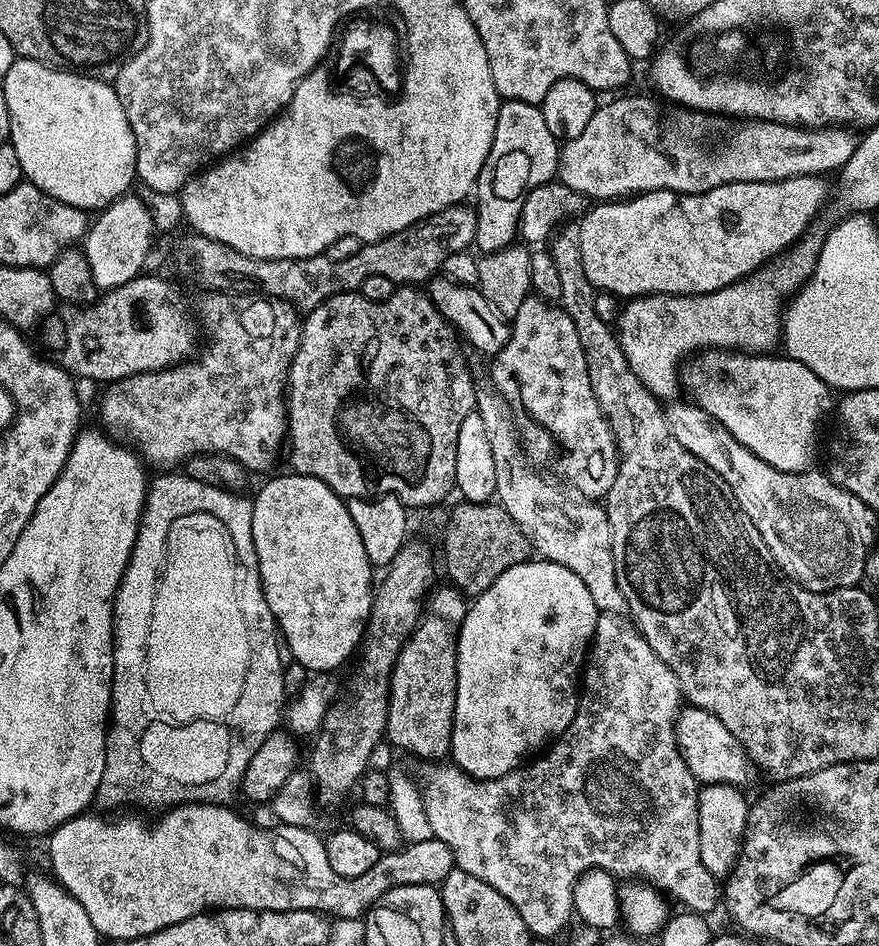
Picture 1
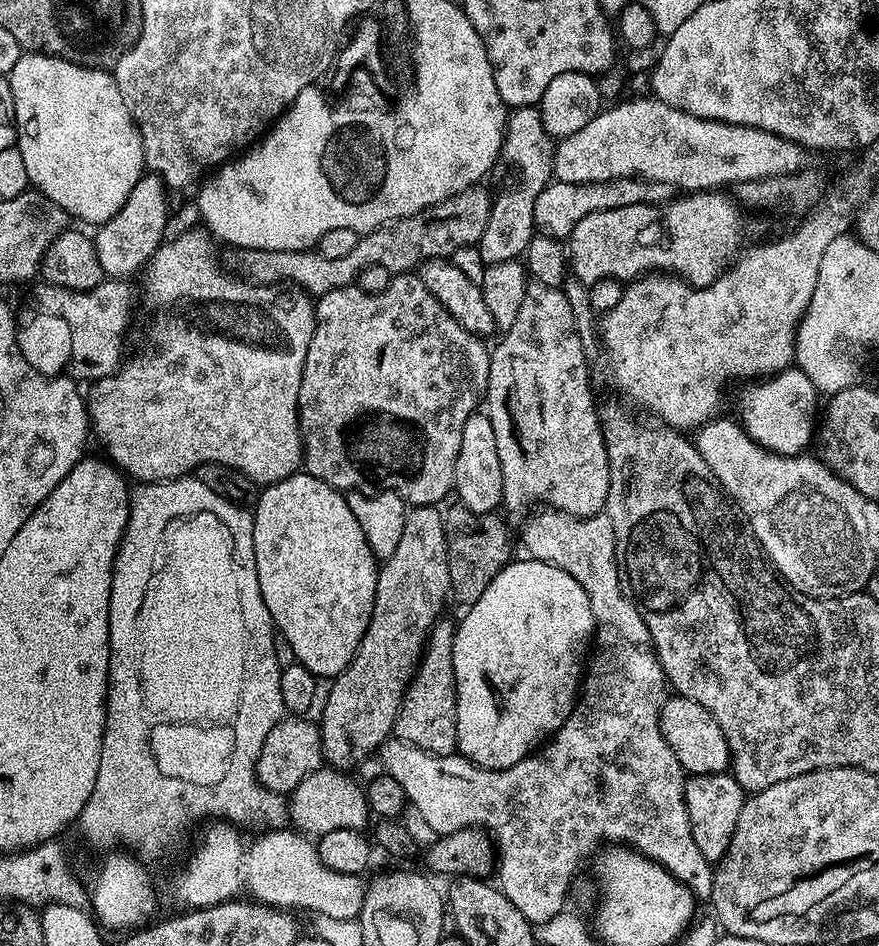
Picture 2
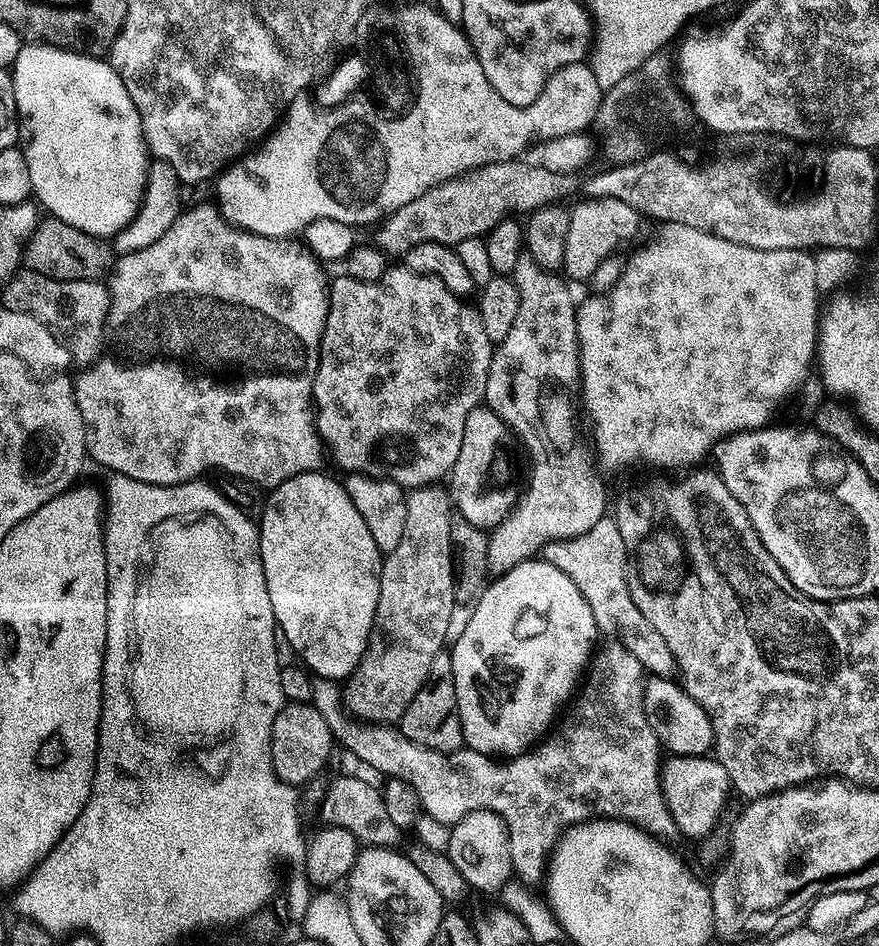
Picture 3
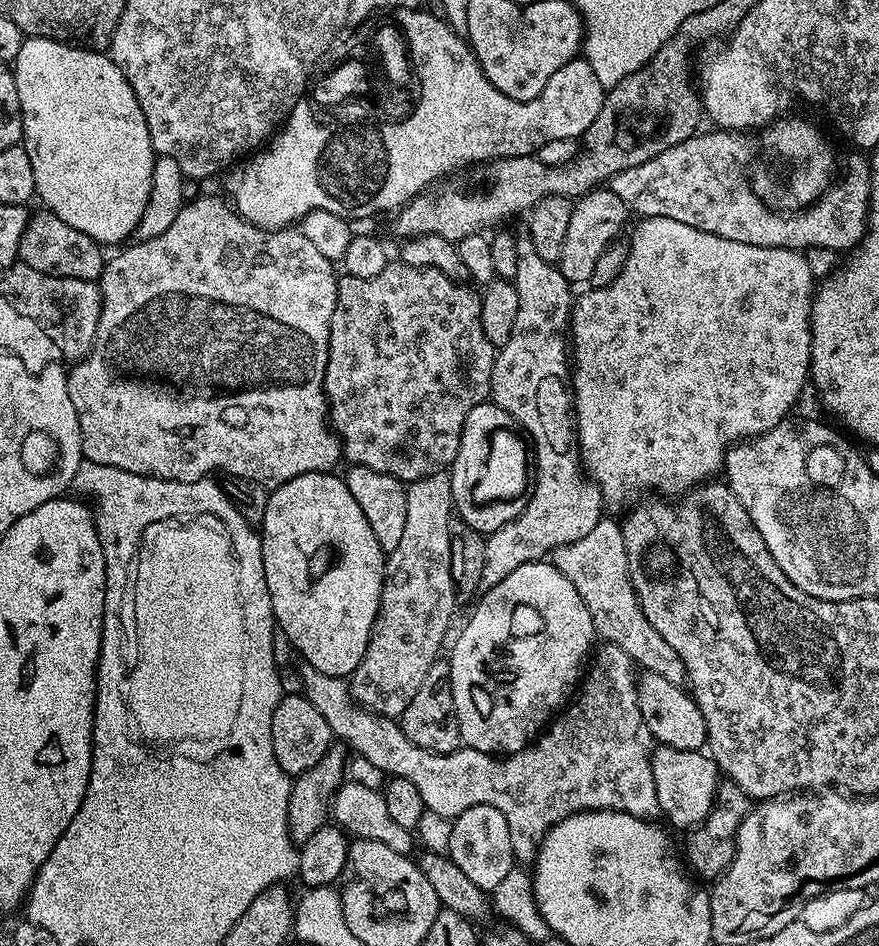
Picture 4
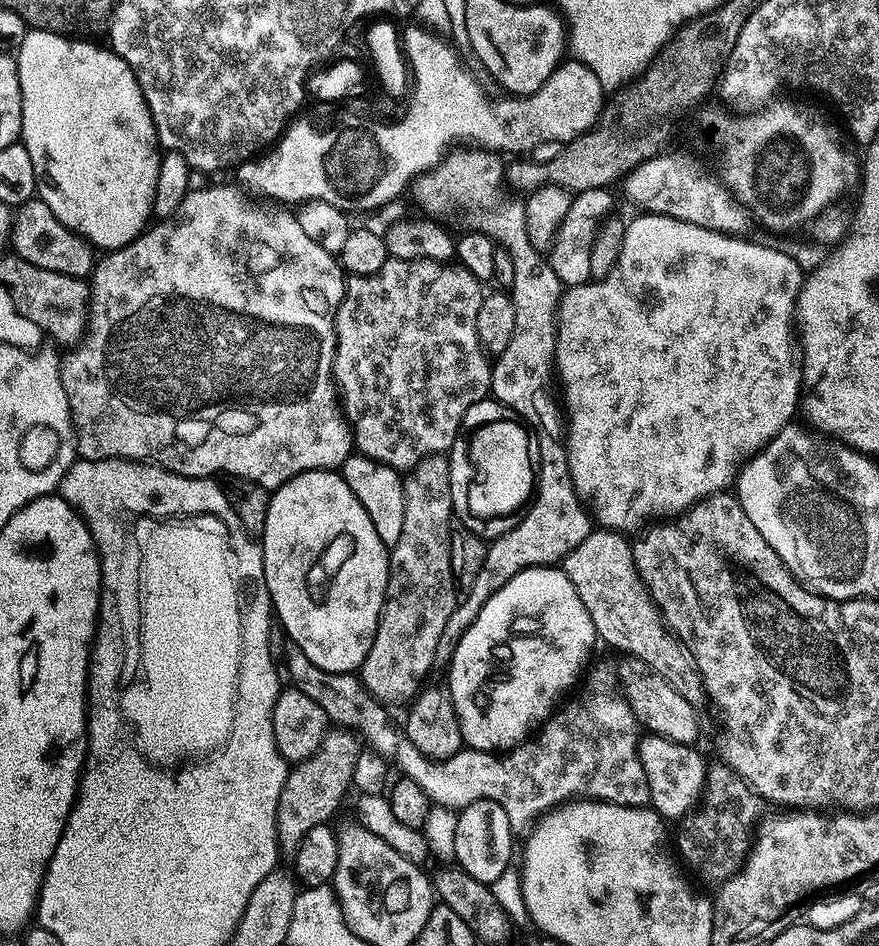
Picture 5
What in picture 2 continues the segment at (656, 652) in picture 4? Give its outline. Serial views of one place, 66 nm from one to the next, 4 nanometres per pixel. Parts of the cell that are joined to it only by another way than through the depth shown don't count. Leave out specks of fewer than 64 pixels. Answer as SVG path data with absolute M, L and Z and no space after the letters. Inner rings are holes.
M550 507L536 511L527 517L529 520L524 524L524 548L528 551L525 553L531 559L558 566L558 570L566 570L566 574L570 574L570 578L574 578L574 582L586 590L592 616L603 627L613 628L619 636L626 638L626 642L647 645L648 627L631 595L626 594L620 567L616 564L614 526L608 515L578 517Z

